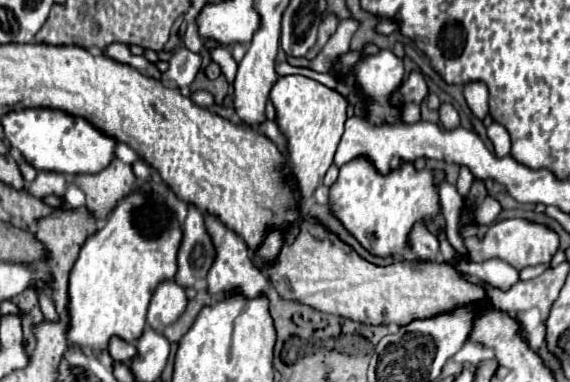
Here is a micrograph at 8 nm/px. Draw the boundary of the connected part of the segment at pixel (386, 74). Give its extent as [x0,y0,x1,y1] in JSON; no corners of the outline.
[353,51,403,123]

